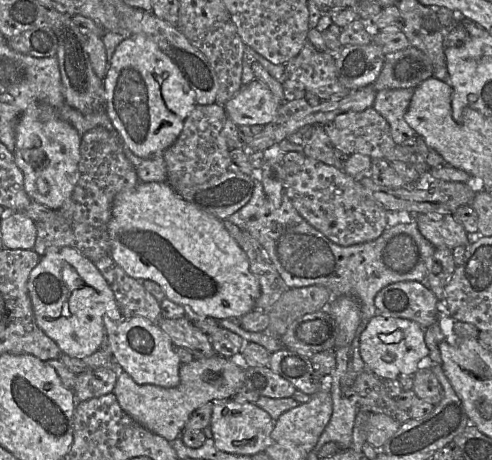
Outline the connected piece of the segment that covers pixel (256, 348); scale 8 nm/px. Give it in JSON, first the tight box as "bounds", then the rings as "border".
{"bounds":[113,341,271,442],"border":[[[247,341],[242,354],[230,359],[216,354],[209,358],[195,358],[182,364],[179,369],[180,382],[174,388],[140,385],[127,372],[122,371],[117,377],[113,393],[120,407],[133,420],[171,442],[181,435],[185,423],[197,408],[207,402],[231,399],[245,386],[246,368],[269,367],[270,356],[271,353],[263,346]]]}

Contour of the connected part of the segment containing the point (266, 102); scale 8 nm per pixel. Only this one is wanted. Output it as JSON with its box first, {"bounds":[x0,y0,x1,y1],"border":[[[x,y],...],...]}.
{"bounds":[224,79,281,126],"border":[[[254,79],[242,86],[224,109],[237,126],[265,126],[275,118],[281,103],[264,83]]]}

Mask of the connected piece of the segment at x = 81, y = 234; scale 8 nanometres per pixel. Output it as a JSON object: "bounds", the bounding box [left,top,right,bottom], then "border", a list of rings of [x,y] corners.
{"bounds":[34,127,139,262],"border":[[[95,127],[81,137],[78,180],[66,204],[54,210],[53,218],[36,222],[34,250],[43,256],[49,249],[72,247],[96,262],[110,256],[108,223],[115,197],[139,183],[137,172],[125,156],[123,142],[117,131]]]}

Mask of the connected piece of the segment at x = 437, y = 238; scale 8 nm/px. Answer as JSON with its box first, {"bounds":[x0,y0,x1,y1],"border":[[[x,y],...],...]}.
{"bounds":[415,214,470,249],"border":[[[416,214],[415,221],[420,233],[436,248],[454,249],[470,243],[468,233],[452,214]]]}

